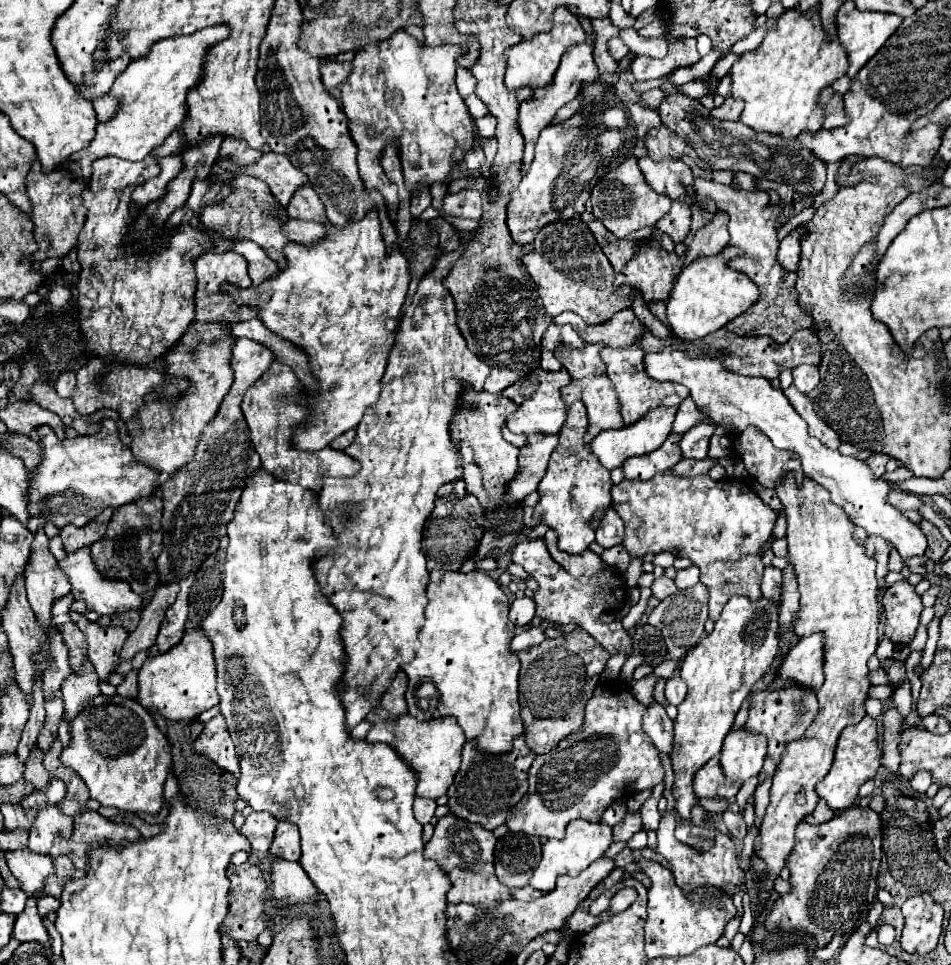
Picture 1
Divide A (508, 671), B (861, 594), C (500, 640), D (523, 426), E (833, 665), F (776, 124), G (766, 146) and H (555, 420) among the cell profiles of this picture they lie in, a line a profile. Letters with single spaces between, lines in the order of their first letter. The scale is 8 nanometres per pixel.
A C
B E
D H
F
G

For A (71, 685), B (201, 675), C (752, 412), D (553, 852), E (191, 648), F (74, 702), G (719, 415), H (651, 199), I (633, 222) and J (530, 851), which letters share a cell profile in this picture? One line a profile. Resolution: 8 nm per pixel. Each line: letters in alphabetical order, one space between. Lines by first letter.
A F
B E
C G
D
H I
J

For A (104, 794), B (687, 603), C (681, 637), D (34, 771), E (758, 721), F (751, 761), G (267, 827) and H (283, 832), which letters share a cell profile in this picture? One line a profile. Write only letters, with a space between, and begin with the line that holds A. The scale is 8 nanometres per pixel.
A
B C
D
E
F
G
H

